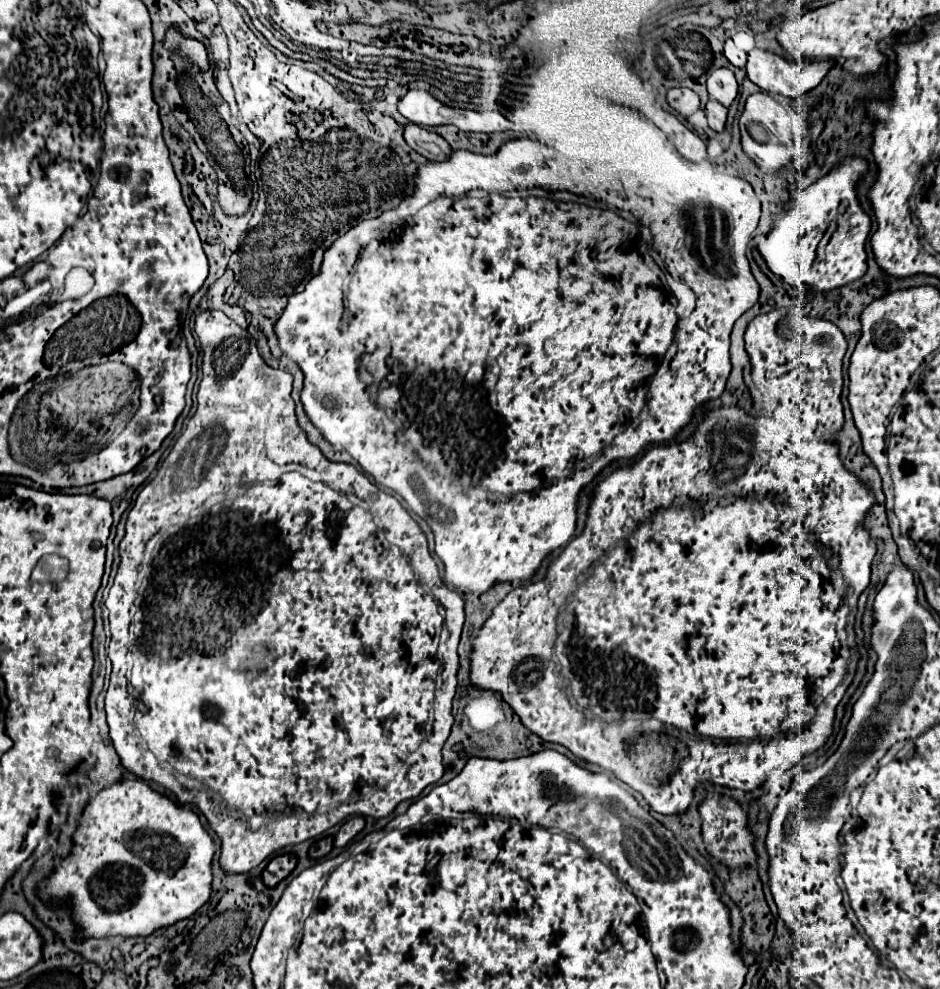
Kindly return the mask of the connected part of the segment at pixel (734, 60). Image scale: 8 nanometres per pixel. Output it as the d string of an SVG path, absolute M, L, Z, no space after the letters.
M728 39L726 45L724 45L724 55L726 55L726 59L728 59L734 67L744 67L744 65L746 65L746 53L740 51L740 49L736 49L736 45L734 45L730 39Z

